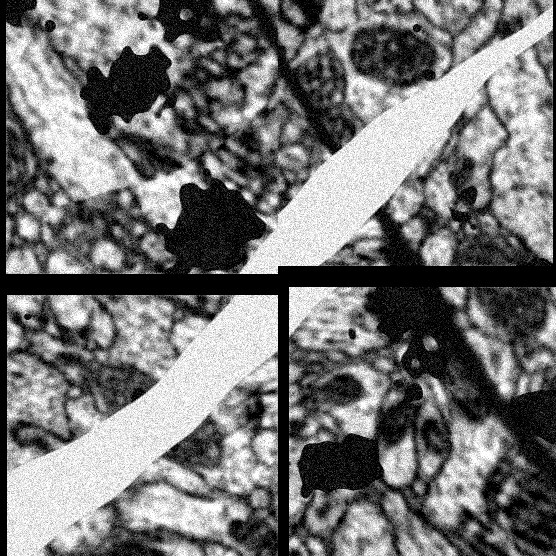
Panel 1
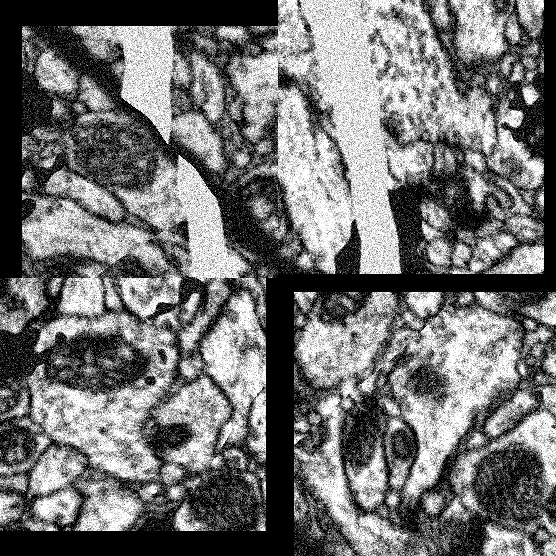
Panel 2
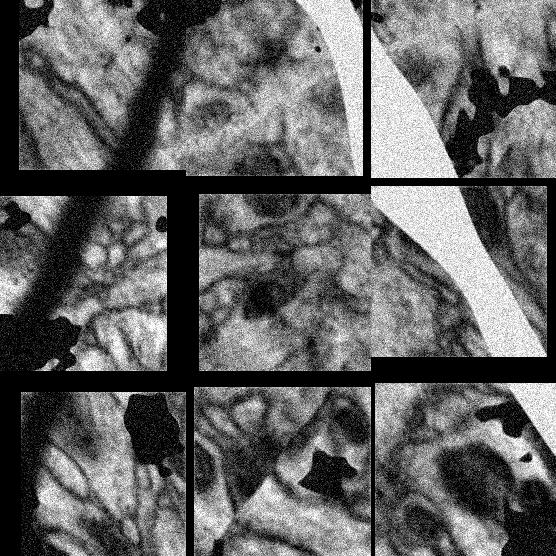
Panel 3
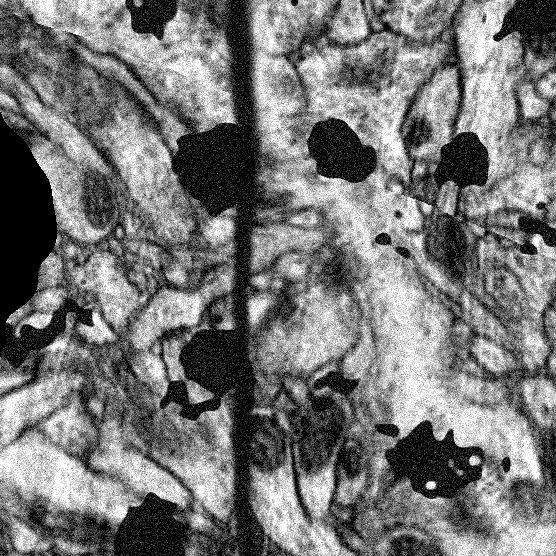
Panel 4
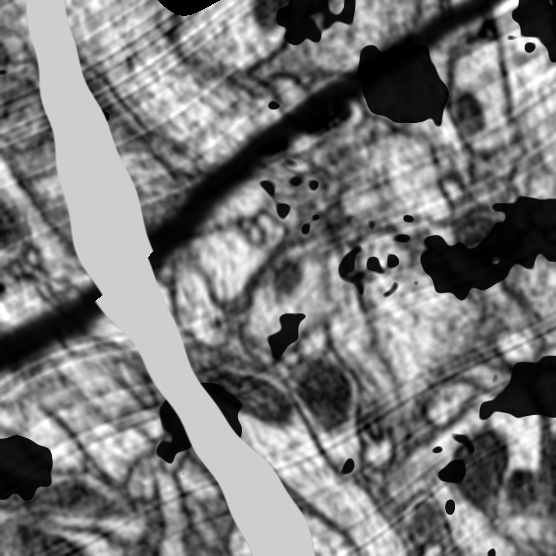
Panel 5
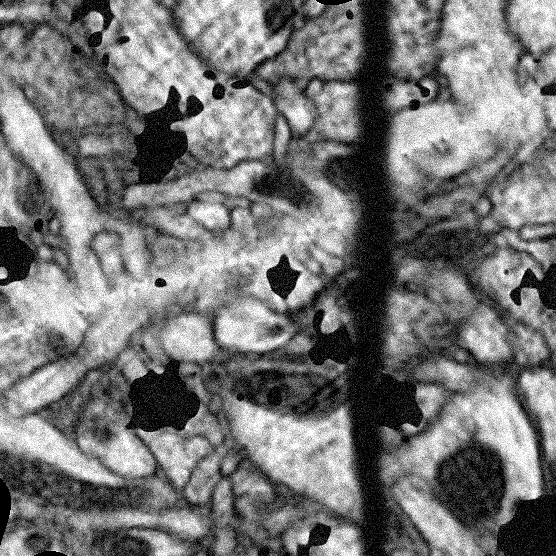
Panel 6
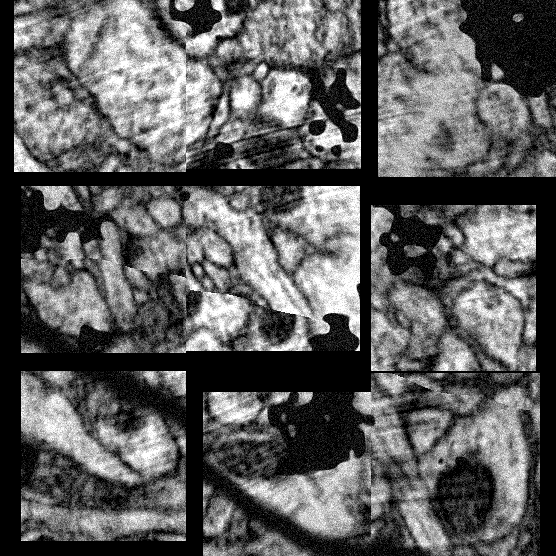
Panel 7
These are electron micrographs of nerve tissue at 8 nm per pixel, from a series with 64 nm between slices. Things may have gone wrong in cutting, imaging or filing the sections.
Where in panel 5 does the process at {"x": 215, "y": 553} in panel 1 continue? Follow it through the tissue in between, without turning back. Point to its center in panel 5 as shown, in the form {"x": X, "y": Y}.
{"x": 130, "y": 530}

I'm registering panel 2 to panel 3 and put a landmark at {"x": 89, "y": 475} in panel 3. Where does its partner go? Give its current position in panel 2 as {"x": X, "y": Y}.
{"x": 126, "y": 197}

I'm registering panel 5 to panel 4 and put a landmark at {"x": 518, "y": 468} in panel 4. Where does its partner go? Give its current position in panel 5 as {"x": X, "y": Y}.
{"x": 520, "y": 459}

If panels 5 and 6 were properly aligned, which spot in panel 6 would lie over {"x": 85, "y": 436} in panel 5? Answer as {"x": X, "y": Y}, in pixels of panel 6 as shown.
{"x": 157, "y": 447}

